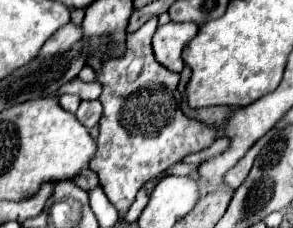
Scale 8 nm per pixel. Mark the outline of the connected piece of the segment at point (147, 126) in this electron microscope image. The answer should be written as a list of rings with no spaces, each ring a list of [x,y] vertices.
[[[152,16],[140,30],[136,30],[134,34],[128,34],[124,54],[122,56],[106,54],[106,58],[102,60],[102,66],[96,70],[96,82],[102,84],[102,94],[98,100],[102,102],[104,112],[100,118],[100,134],[96,138],[96,154],[90,160],[90,168],[98,174],[100,186],[104,188],[108,200],[116,206],[118,212],[128,212],[138,190],[148,180],[156,178],[160,172],[180,162],[186,154],[208,148],[216,138],[216,130],[212,126],[200,124],[182,114],[180,92],[178,92],[180,76],[162,68],[162,64],[154,60],[152,36],[156,32],[156,24],[158,24],[158,18]]]

